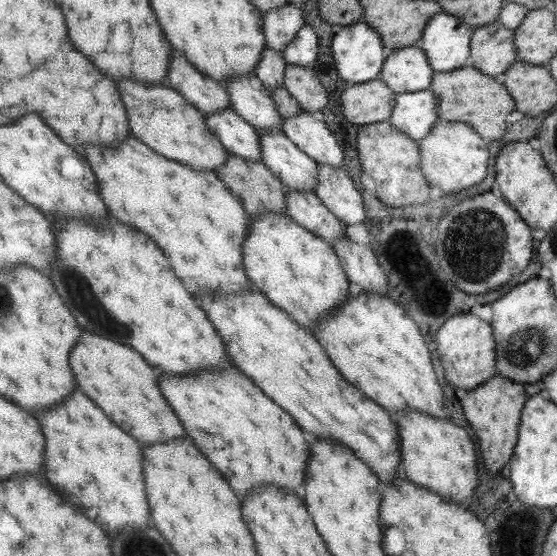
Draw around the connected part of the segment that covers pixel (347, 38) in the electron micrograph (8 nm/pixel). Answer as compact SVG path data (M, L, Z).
M360 20L344 26L330 39L330 54L340 79L358 84L378 78L384 54L372 27Z

